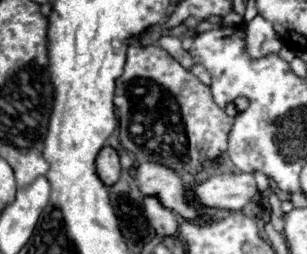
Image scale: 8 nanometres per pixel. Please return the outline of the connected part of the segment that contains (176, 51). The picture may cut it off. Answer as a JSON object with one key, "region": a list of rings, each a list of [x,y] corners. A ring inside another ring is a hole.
{"region":[[[162,36],[160,40],[158,40],[158,46],[160,48],[164,48],[174,60],[178,60],[184,68],[192,68],[194,66],[194,58],[182,48],[182,44],[180,44],[180,38],[174,38],[174,36]]]}

